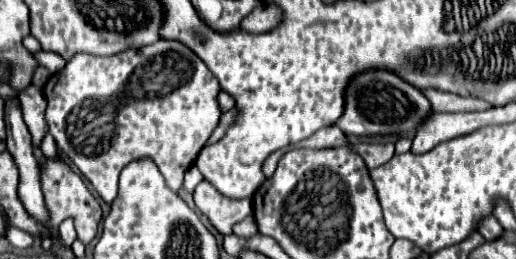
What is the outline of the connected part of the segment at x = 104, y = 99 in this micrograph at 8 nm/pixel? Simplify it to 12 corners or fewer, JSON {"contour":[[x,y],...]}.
{"contour":[[174,40],[76,54],[50,134],[106,204],[150,158],[178,192],[220,84]]}

